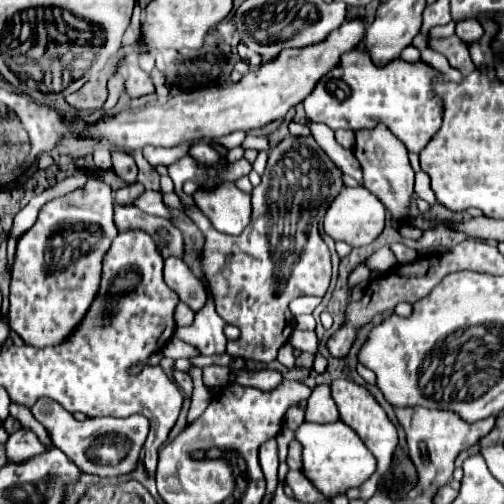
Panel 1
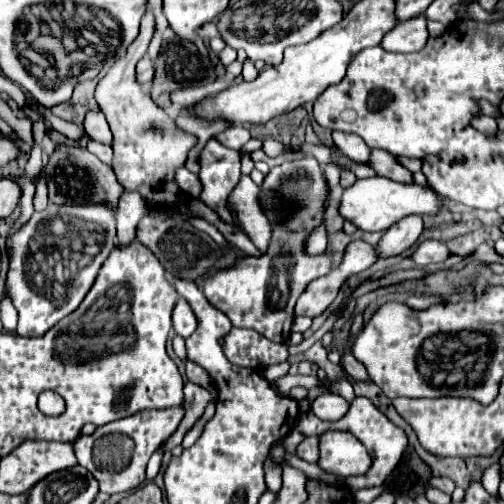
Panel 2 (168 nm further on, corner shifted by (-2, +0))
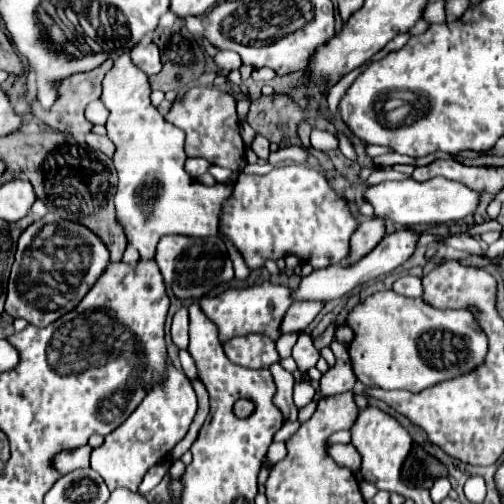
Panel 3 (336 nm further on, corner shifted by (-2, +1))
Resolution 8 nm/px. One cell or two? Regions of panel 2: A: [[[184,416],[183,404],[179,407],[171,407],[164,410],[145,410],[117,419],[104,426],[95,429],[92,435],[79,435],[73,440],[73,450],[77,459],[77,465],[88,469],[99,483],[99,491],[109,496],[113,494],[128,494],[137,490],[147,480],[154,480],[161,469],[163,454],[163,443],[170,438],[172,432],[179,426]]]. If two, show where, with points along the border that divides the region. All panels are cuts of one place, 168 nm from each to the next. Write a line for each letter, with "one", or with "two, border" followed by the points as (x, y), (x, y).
A: two, border (161, 448), (159, 447), (148, 459), (145, 469), (147, 479)

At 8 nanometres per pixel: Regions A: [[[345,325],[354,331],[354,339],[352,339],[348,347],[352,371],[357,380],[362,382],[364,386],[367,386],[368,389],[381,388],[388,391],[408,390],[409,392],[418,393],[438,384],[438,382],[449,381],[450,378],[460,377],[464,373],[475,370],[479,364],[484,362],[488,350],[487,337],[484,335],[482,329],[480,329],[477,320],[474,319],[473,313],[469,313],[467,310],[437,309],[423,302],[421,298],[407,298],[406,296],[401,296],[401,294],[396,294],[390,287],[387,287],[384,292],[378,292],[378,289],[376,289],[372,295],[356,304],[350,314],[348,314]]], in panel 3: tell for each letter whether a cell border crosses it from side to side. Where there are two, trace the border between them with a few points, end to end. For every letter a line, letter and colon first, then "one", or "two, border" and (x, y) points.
A: one

